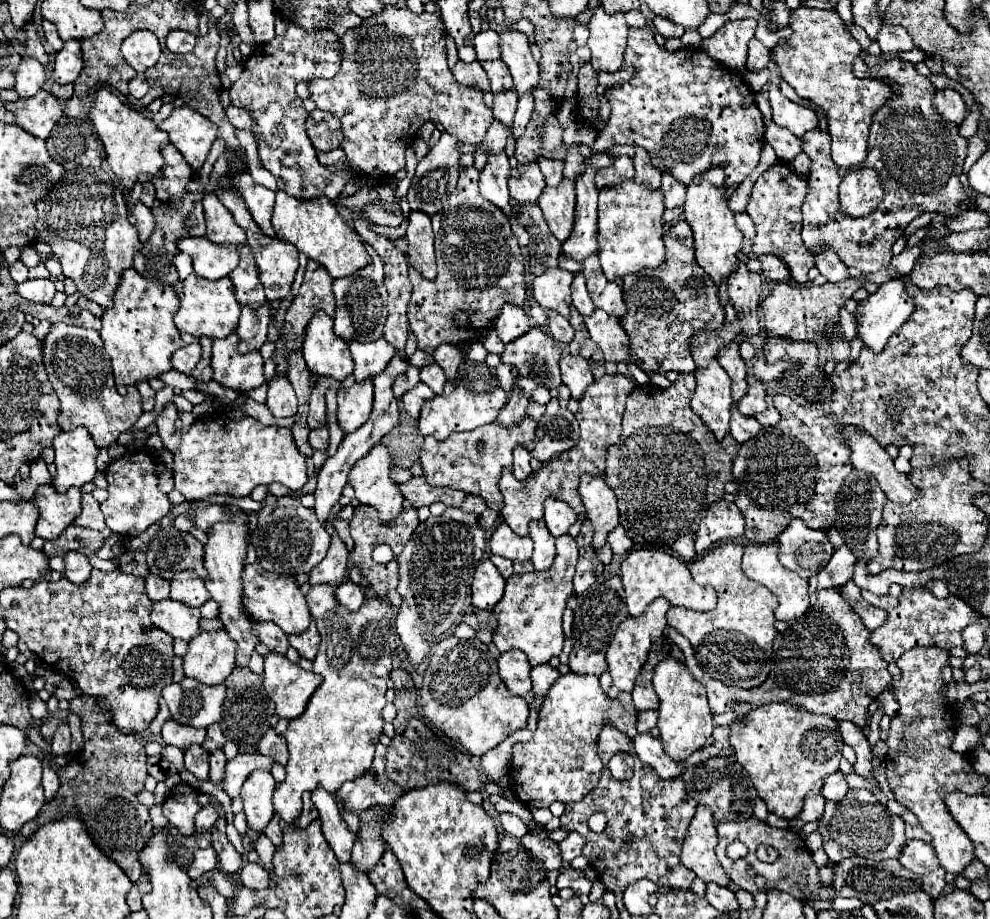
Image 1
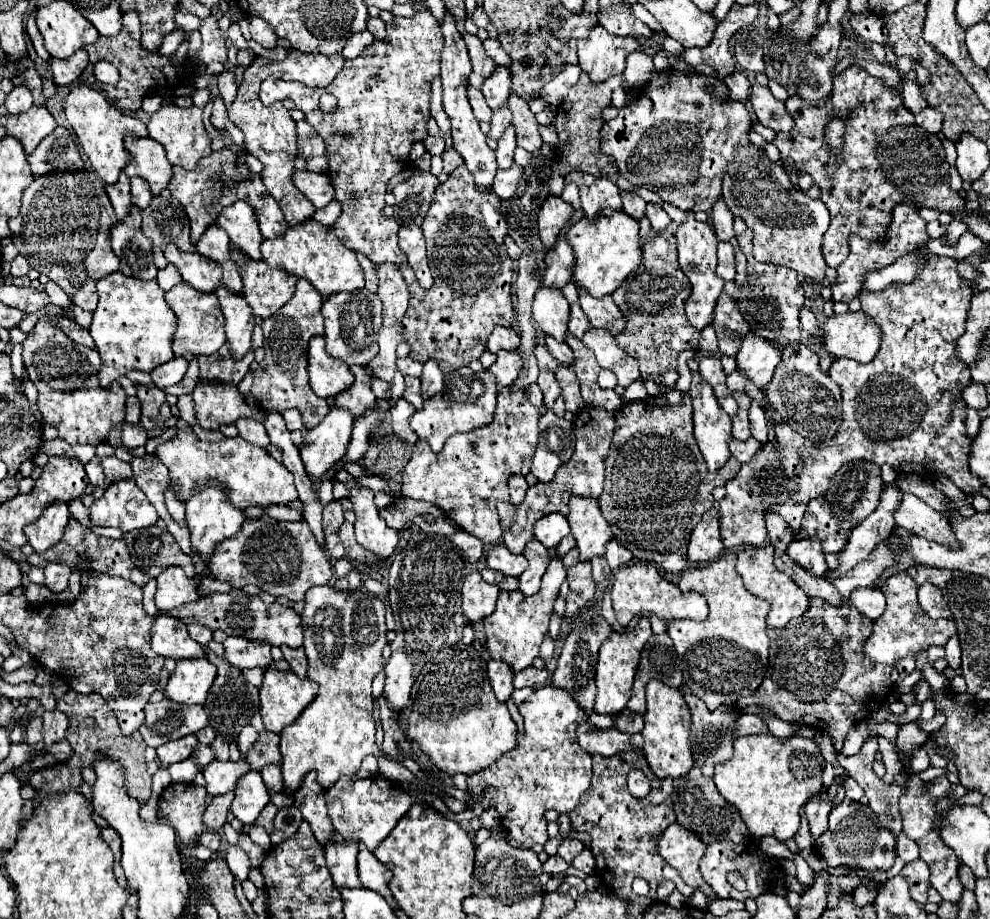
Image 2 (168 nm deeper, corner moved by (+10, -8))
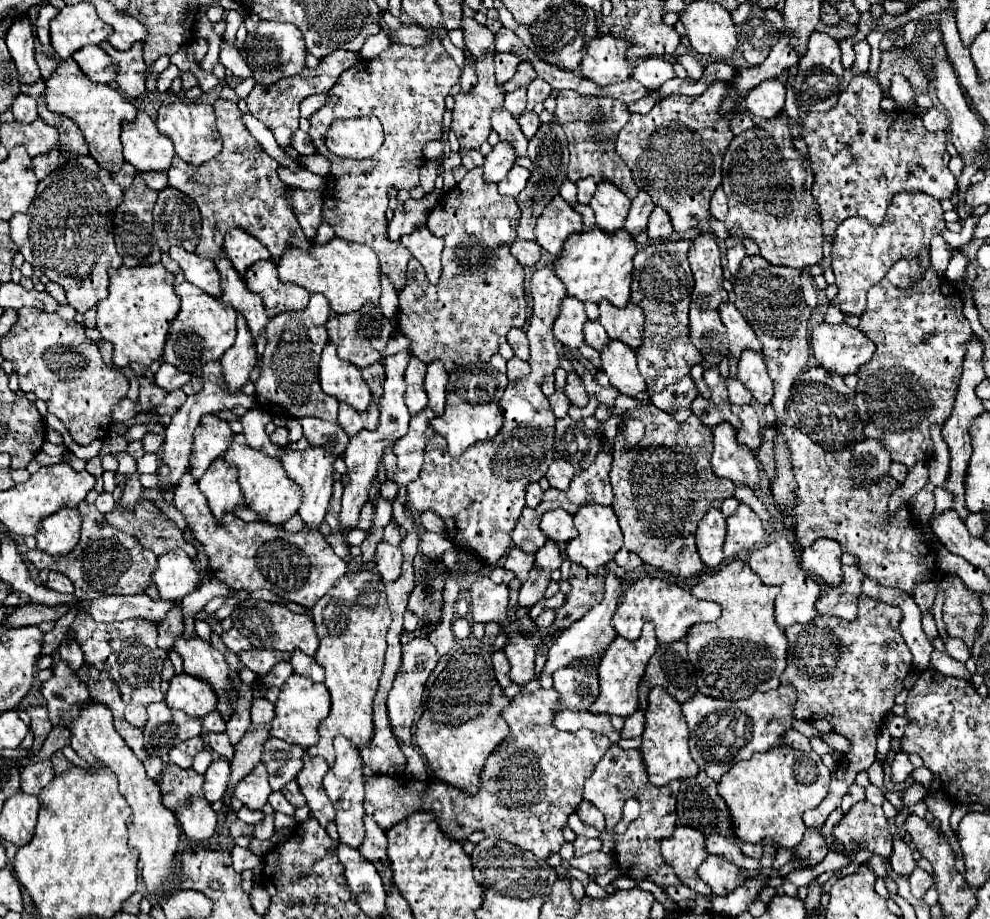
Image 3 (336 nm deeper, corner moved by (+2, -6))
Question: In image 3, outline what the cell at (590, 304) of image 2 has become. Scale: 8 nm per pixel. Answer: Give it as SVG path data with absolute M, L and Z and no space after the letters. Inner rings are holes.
M602 301L598 307L600 307L600 325L606 329L608 337L622 341L636 351L642 343L644 331L642 309L632 301L626 305L626 309L618 309L608 301Z

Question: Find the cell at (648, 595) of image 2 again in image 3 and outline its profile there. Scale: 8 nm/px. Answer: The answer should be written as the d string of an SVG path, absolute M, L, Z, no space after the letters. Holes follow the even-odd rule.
M644 577L636 583L632 583L626 591L624 591L624 599L618 605L616 613L614 613L614 621L612 627L614 631L628 639L628 641L636 641L640 637L642 625L646 621L652 621L656 625L656 637L658 643L674 643L686 637L688 629L698 623L698 621L714 621L720 617L720 607L718 603L712 601L700 601L696 597L692 597L688 591L684 591L682 587L668 583L664 579L656 579L656 577Z

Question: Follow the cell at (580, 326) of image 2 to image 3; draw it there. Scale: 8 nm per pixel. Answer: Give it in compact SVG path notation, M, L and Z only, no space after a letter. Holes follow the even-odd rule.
M588 321L584 325L584 335L586 335L586 343L590 347L594 347L596 351L602 351L602 347L606 347L606 343L610 343L606 331L600 327L600 323L596 321Z

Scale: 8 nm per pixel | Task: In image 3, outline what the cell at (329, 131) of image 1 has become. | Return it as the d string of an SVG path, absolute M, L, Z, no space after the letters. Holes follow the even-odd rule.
M300 129L292 135L290 147L294 147L294 149L298 151L298 155L312 155L312 153L316 153L316 149L314 149L308 133L304 133L304 131L300 131Z

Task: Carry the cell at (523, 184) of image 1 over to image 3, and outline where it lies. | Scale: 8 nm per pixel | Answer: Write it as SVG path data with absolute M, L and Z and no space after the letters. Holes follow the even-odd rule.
M514 165L508 173L508 177L504 181L498 183L498 191L500 195L512 195L512 197L518 197L518 193L526 187L528 183L528 177L530 177L530 171L520 167L520 165Z

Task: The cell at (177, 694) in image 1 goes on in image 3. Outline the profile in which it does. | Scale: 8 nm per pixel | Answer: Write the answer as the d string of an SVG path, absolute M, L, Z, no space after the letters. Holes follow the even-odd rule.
M164 701L152 703L148 707L148 723L144 725L146 751L156 757L158 753L168 753L174 745L198 737L202 733L200 719L188 717L184 711L168 709Z

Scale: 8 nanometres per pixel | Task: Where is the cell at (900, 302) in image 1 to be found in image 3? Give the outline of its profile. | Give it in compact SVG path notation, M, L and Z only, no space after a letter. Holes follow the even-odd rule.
M820 323L812 331L812 349L818 363L834 375L858 373L858 369L874 355L876 345L858 329L846 323Z

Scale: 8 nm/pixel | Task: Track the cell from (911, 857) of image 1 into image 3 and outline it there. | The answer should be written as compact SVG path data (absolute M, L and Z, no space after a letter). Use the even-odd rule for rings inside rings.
M916 867L916 869L912 871L912 875L910 875L908 881L910 881L910 891L912 891L912 895L918 897L918 899L922 899L924 893L926 893L926 891L932 887L932 883L934 883L932 875L926 873L926 871L920 869L920 867Z

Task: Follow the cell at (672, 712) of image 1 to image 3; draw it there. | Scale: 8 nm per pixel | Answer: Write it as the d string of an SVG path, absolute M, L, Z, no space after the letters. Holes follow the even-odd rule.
M654 687L648 695L648 709L644 711L644 717L646 717L646 727L642 733L640 753L642 753L650 783L656 787L662 787L674 779L686 779L686 777L698 775L698 765L694 763L688 751L690 733L682 715L682 705L674 703L674 697L662 691L662 687Z

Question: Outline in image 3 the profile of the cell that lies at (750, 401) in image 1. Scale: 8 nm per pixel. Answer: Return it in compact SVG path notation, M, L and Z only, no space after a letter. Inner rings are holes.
M732 405L732 411L742 421L742 427L738 431L738 443L748 447L750 451L758 449L762 443L762 437L760 437L760 423L758 423L756 411L750 405Z

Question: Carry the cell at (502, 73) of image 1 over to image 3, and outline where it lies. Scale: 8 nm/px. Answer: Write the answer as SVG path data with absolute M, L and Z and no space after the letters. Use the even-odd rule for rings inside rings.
M462 17L462 23L460 23L460 29L464 33L464 43L466 47L472 51L472 55L476 59L482 59L486 49L494 45L494 35L492 31L486 27L486 25L480 25L476 19L472 17Z

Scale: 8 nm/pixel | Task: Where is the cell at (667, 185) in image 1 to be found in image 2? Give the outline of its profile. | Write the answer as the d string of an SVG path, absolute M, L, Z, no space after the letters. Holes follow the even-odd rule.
M648 203L646 217L650 219L654 231L662 231L662 229L666 229L672 223L672 219L668 217L668 213L660 205L656 205L656 203Z

